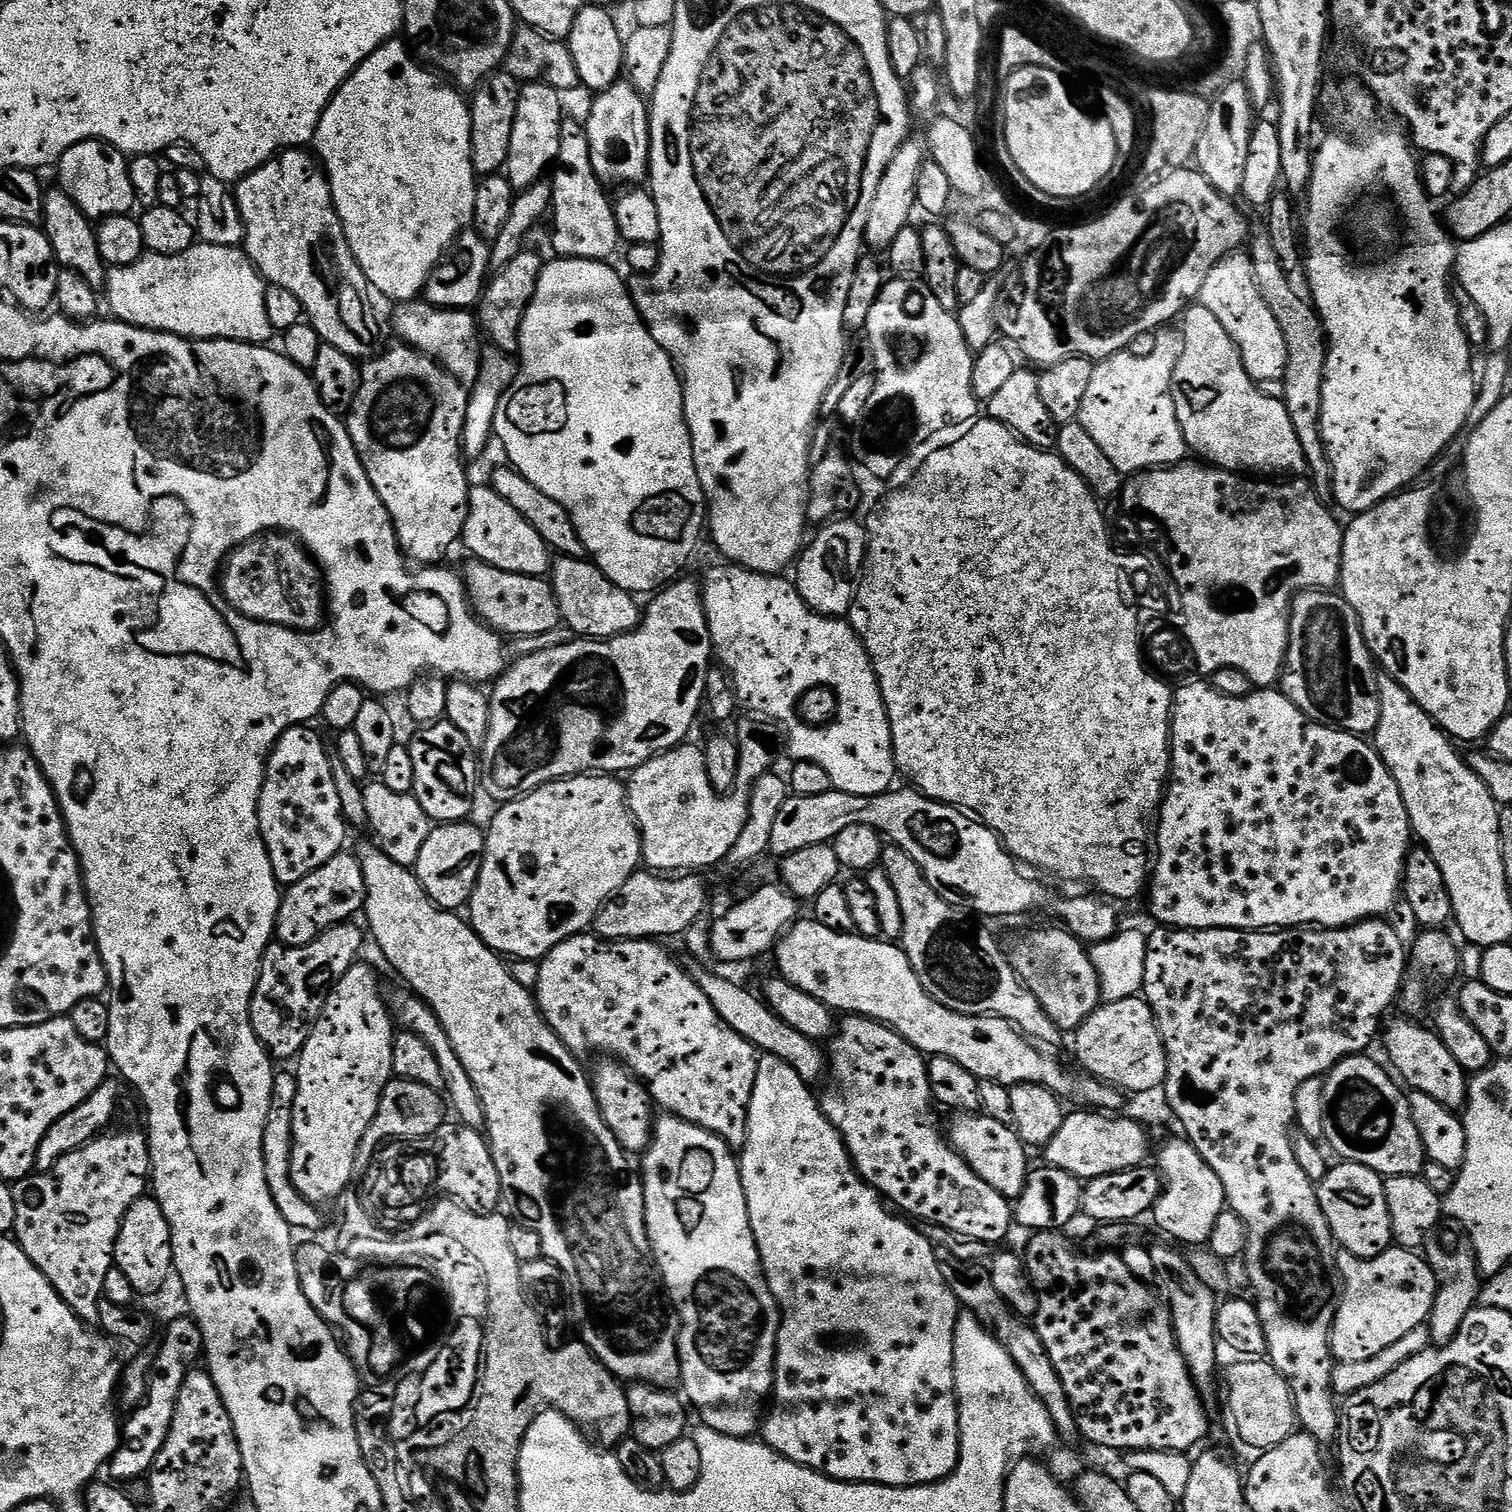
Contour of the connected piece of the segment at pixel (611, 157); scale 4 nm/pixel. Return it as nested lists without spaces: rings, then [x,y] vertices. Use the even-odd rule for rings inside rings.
[[[621,78],[604,92],[595,93],[592,109],[588,112],[586,127],[590,138],[590,162],[594,162],[596,177],[601,184],[636,186],[650,176],[648,147],[648,117],[650,104],[627,79]]]

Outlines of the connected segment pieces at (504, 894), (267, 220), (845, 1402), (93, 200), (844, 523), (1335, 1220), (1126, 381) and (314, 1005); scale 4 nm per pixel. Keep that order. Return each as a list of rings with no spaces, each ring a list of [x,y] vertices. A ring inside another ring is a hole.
[[[612,774],[570,776],[566,780],[555,780],[549,784],[544,784],[540,788],[534,789],[533,792],[529,792],[527,796],[521,796],[518,800],[509,800],[497,807],[500,809],[497,810],[492,825],[487,825],[486,828],[482,870],[476,879],[472,898],[466,905],[466,912],[470,917],[472,929],[480,935],[482,942],[487,944],[493,952],[504,958],[537,962],[543,960],[547,952],[554,950],[554,946],[558,946],[570,937],[581,935],[585,930],[591,929],[601,906],[611,896],[615,896],[619,888],[641,867],[640,828],[636,825],[631,810],[628,809],[625,785],[621,781],[619,784],[616,780],[619,779]]]
[[[285,148],[277,152],[262,167],[242,177],[234,188],[234,197],[244,223],[243,251],[252,259],[269,285],[290,290],[304,308],[304,316],[323,343],[342,350],[353,358],[373,355],[376,332],[368,313],[370,285],[364,271],[358,266],[348,245],[342,222],[332,201],[328,177],[317,157],[304,148]]]
[[[769,1052],[763,1053],[756,1062],[754,1090],[748,1107],[748,1141],[744,1143],[738,1156],[742,1190],[748,1199],[754,1242],[760,1251],[764,1277],[767,1278],[780,1308],[780,1333],[776,1339],[776,1383],[772,1389],[770,1407],[762,1420],[762,1440],[790,1462],[823,1472],[832,1480],[847,1480],[853,1484],[885,1484],[895,1488],[937,1484],[939,1480],[952,1475],[960,1457],[960,1415],[956,1405],[954,1378],[954,1330],[962,1307],[946,1284],[946,1279],[942,1278],[938,1268],[937,1249],[915,1223],[909,1222],[900,1214],[891,1216],[880,1193],[874,1191],[856,1173],[844,1139],[828,1121],[818,1103],[817,1093],[812,1091],[798,1074],[798,1070],[790,1066],[790,1062],[782,1062],[782,1058]]]
[[[83,140],[58,161],[60,168],[59,187],[82,210],[82,214],[93,222],[105,220],[108,216],[126,216],[137,207],[134,198],[134,186],[130,186],[128,173],[129,157],[120,152],[112,144],[103,140]]]
[[[833,518],[816,532],[816,537],[807,541],[806,547],[801,551],[798,559],[795,561],[796,576],[794,583],[798,594],[804,599],[804,605],[813,608],[820,616],[835,616],[844,618],[851,613],[852,604],[856,600],[856,590],[862,579],[862,569],[868,550],[868,533],[865,525],[860,524],[856,518]]]
[[[1340,1162],[1340,1165],[1329,1167],[1326,1175],[1316,1184],[1316,1197],[1322,1206],[1322,1214],[1326,1214],[1326,1222],[1330,1222],[1332,1236],[1343,1251],[1354,1254],[1358,1258],[1378,1258],[1386,1249],[1393,1247],[1392,1223],[1390,1210],[1386,1206],[1385,1177],[1379,1176],[1361,1164]]]
[[[1164,326],[1156,332],[1156,345],[1150,354],[1135,356],[1125,350],[1099,361],[1086,398],[1082,398],[1078,423],[1086,426],[1121,474],[1171,466],[1189,455],[1172,397],[1172,379],[1182,351],[1181,333],[1174,329]]]
[[[356,922],[336,924],[306,946],[288,948],[273,942],[264,951],[252,995],[252,1029],[269,1056],[277,1061],[299,1057],[332,987],[357,963],[364,936],[366,940],[365,929],[360,928]]]

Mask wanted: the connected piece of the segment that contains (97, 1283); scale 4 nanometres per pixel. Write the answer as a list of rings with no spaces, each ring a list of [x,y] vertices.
[[[124,1128],[121,1132],[105,1131],[95,1136],[89,1144],[67,1152],[49,1172],[36,1172],[11,1185],[14,1198],[16,1226],[14,1239],[30,1262],[54,1286],[54,1290],[70,1306],[70,1310],[82,1323],[99,1325],[98,1306],[104,1299],[106,1274],[114,1266],[116,1239],[124,1221],[124,1215],[134,1201],[145,1195],[150,1184],[148,1138],[136,1128]]]

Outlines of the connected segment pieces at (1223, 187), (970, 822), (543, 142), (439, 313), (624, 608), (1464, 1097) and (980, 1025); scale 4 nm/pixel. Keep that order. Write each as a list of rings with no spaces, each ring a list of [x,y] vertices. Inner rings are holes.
[[[1242,82],[1232,83],[1211,98],[1202,138],[1198,138],[1194,157],[1195,171],[1200,172],[1225,198],[1236,198],[1244,191],[1246,158],[1254,127],[1252,99]],[[1253,115],[1253,116],[1252,116]]]
[[[904,786],[901,792],[896,791],[889,790],[877,796],[846,794],[835,790],[818,794],[815,798],[789,795],[775,819],[768,852],[776,855],[776,858],[783,858],[806,846],[818,846],[835,840],[838,834],[842,834],[842,830],[846,830],[846,826],[870,826],[891,843],[904,848],[906,854],[910,854],[910,858],[918,862],[928,885],[954,908],[967,910],[972,914],[977,912],[980,916],[1020,916],[1047,902],[1047,890],[1038,881],[1020,873],[1021,865],[1008,851],[1004,841],[987,824],[959,808],[953,808],[951,804],[931,800],[923,792],[917,792],[911,787]]]
[[[528,82],[521,87],[518,114],[514,118],[514,134],[510,134],[510,154],[506,165],[513,188],[528,188],[555,165],[560,145],[560,124],[566,119],[560,100],[561,93],[548,84]]]
[[[404,302],[397,308],[400,308],[396,312],[396,332],[400,335],[397,337],[409,348],[416,348],[431,360],[435,360],[461,384],[471,386],[478,378],[482,351],[477,317],[468,310],[436,308],[427,302]]]
[[[557,555],[550,569],[550,583],[558,598],[560,619],[577,637],[610,642],[616,636],[633,632],[641,622],[642,608],[636,605],[637,597],[612,584],[591,562]]]
[[[1402,1018],[1399,1019],[1394,1021],[1389,1028],[1387,1025],[1382,1032],[1384,1048],[1388,1051],[1389,1058],[1392,1059],[1393,1065],[1391,1064],[1391,1067],[1394,1072],[1394,1067],[1396,1067],[1397,1073],[1395,1072],[1395,1075],[1411,1091],[1430,1094],[1430,1098],[1442,1102],[1450,1109],[1463,1109],[1468,1102],[1469,1073],[1465,1072],[1462,1066],[1458,1066],[1458,1062],[1454,1062],[1450,1050],[1446,1050],[1446,1046],[1440,1040],[1439,1035],[1431,1027],[1428,1027],[1429,1029],[1423,1028],[1420,1022],[1412,1023]]]
[[[814,918],[797,919],[795,925],[778,941],[780,952],[779,975],[797,984],[802,990],[811,992],[814,998],[823,1000],[833,1010],[848,1008],[853,1016],[870,1016],[879,1024],[887,1024],[906,1038],[912,1045],[921,1049],[925,1057],[949,1056],[954,1062],[964,1064],[966,1070],[976,1075],[977,1080],[998,1080],[1001,1082],[1042,1082],[1045,1088],[1051,1088],[1057,1096],[1067,1098],[1076,1096],[1077,1105],[1099,1106],[1105,1113],[1112,1114],[1124,1104],[1125,1097],[1120,1089],[1111,1087],[1103,1080],[1097,1080],[1087,1074],[1075,1076],[1067,1072],[1060,1064],[1052,1064],[1048,1056],[1039,1052],[1041,1049],[1030,1046],[1027,1039],[1022,1038],[1013,1025],[997,1016],[963,1016],[949,1008],[942,1008],[937,1000],[933,1000],[929,992],[924,991],[922,982],[914,974],[914,966],[910,966],[908,955],[896,942],[877,942],[875,939],[850,932],[826,930]]]

